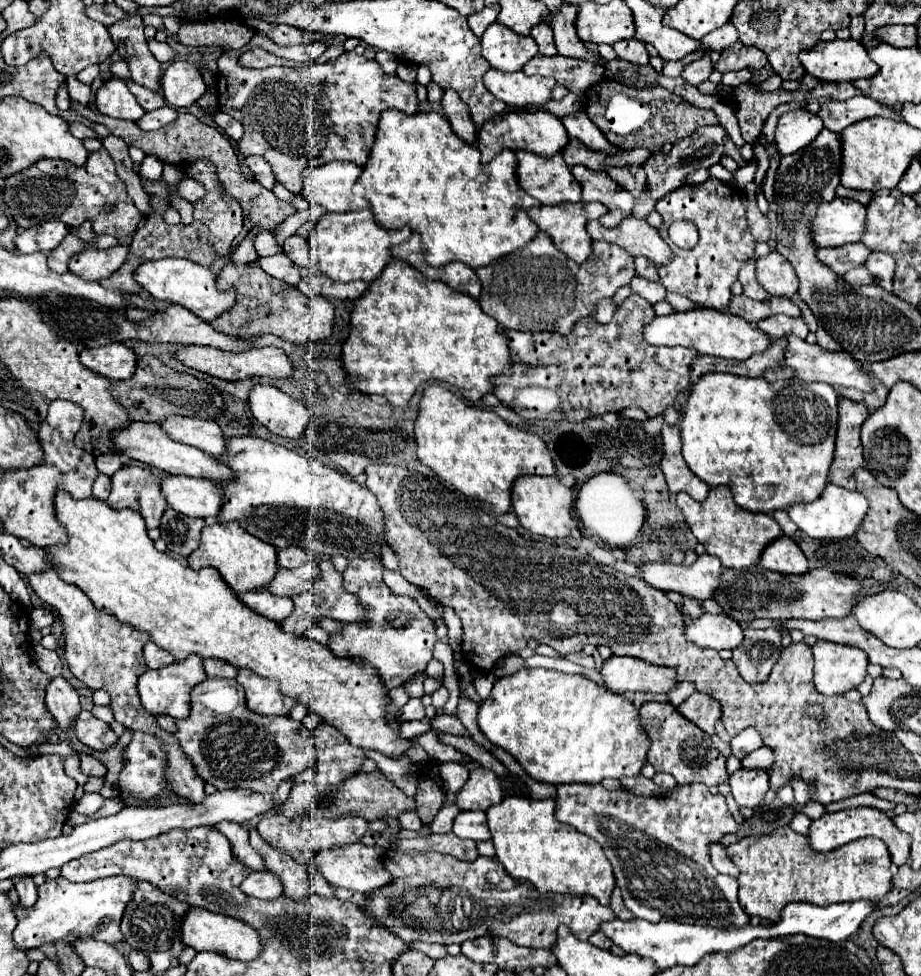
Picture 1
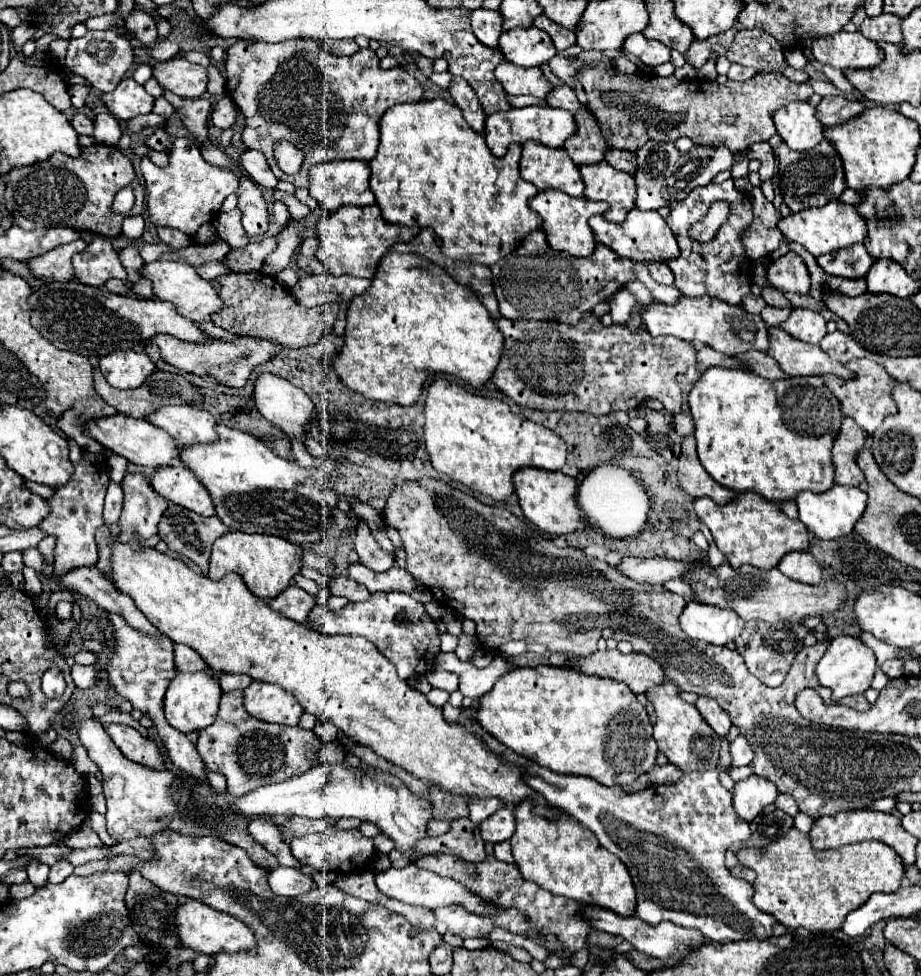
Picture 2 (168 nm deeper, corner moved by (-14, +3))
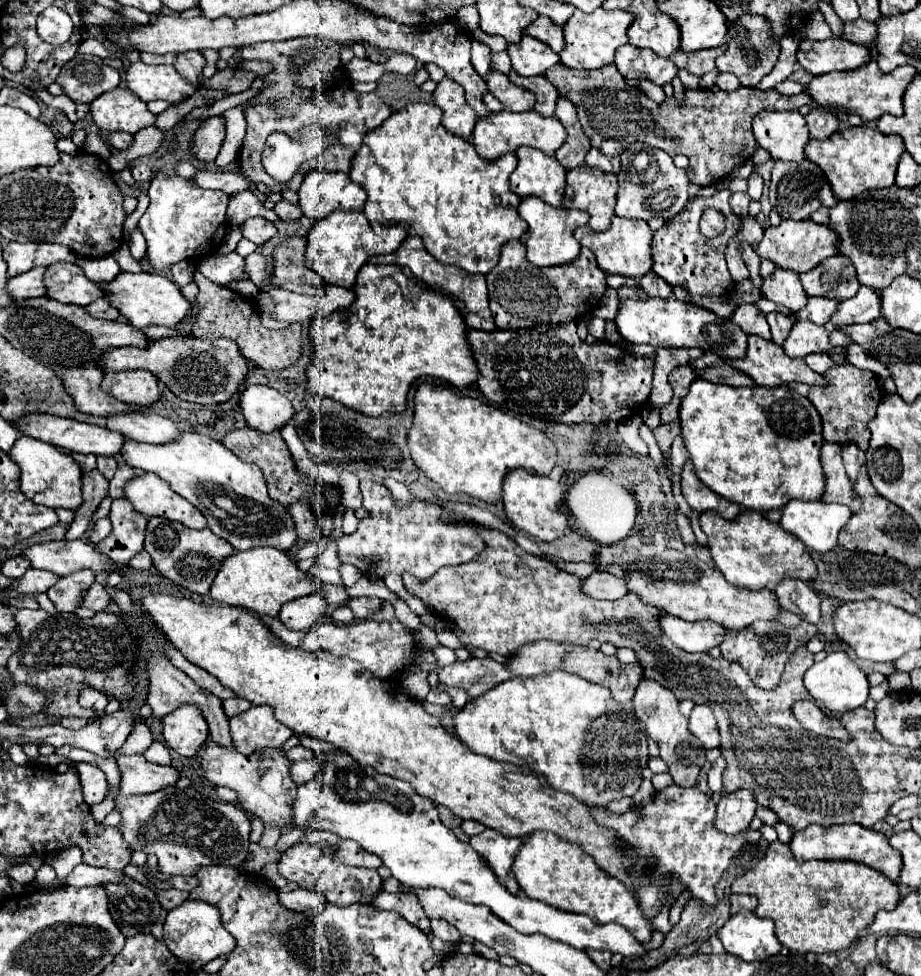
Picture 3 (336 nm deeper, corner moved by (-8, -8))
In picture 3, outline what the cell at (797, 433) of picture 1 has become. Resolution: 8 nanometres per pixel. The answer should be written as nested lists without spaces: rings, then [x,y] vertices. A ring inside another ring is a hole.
[[[694,379],[680,405],[680,429],[684,445],[694,463],[696,475],[720,497],[752,511],[770,511],[784,507],[790,499],[818,501],[824,493],[824,475],[820,465],[822,421],[814,405],[788,387],[730,387]]]

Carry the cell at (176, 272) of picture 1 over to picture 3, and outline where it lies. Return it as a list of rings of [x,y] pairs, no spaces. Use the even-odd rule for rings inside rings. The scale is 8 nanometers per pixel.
[[[118,273],[108,283],[98,283],[106,293],[106,299],[112,307],[120,311],[134,327],[142,329],[148,325],[164,325],[172,327],[180,323],[186,315],[190,315],[190,303],[184,299],[180,289],[166,277],[154,273]]]

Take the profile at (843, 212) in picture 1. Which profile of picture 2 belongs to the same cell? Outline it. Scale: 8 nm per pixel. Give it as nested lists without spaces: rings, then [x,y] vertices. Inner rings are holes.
[[[838,200],[828,202],[826,206],[816,208],[816,210],[802,210],[798,214],[790,214],[788,218],[782,218],[778,226],[780,226],[786,240],[802,244],[812,256],[834,252],[834,250],[852,246],[856,242],[864,242],[866,232],[868,232],[866,218],[856,210],[856,206],[844,204]]]

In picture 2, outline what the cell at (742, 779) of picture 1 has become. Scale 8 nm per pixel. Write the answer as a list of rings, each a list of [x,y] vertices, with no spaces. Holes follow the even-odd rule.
[[[750,776],[746,780],[736,782],[734,786],[734,808],[736,812],[752,822],[764,806],[772,804],[778,796],[778,788],[774,782],[762,778],[762,776]]]

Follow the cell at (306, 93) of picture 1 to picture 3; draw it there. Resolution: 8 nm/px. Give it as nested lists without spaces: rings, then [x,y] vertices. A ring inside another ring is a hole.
[[[298,37],[290,41],[268,41],[252,47],[240,49],[240,61],[258,59],[258,61],[270,61],[274,65],[274,71],[264,77],[264,87],[258,97],[252,99],[252,107],[246,109],[246,139],[240,149],[240,169],[242,173],[254,181],[254,183],[266,183],[276,193],[282,193],[284,189],[298,191],[300,181],[288,181],[284,187],[280,187],[278,181],[274,181],[266,169],[262,167],[262,149],[264,141],[272,133],[288,133],[296,135],[300,127],[320,123],[324,129],[336,133],[338,143],[336,147],[324,151],[320,157],[308,161],[306,173],[312,169],[324,169],[324,171],[342,171],[348,173],[350,161],[356,155],[356,151],[362,145],[364,135],[370,129],[376,129],[392,111],[374,95],[374,93],[356,93],[350,87],[350,81],[340,67],[340,45],[336,41],[324,41],[318,37]]]

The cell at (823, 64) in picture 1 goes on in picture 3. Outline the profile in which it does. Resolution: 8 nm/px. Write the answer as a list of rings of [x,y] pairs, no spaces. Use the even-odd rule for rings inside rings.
[[[830,37],[826,41],[804,39],[796,59],[812,75],[824,75],[830,71],[850,71],[864,67],[870,61],[870,49],[842,37]]]

